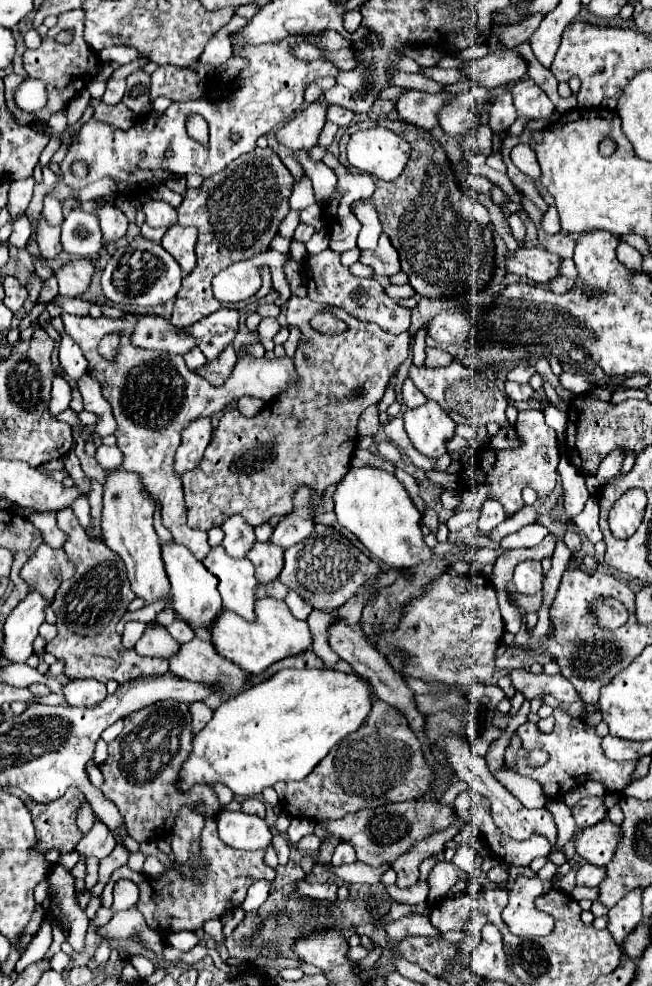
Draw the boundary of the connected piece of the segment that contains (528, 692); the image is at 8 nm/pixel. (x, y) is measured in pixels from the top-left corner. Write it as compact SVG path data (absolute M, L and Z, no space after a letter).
M517 669L517 671L511 671L511 679L515 689L521 691L527 699L539 697L539 695L551 695L563 703L571 703L579 699L579 695L575 693L575 687L571 687L571 683L561 675L545 675L545 673L533 675L531 671Z

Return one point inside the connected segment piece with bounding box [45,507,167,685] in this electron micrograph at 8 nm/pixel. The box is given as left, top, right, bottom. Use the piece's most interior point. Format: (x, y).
(88, 606)

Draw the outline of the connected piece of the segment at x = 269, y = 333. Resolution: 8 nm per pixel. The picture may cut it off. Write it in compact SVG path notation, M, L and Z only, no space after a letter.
M265 317L265 319L259 323L257 333L259 333L263 339L273 339L275 333L277 333L279 329L281 329L281 325L277 323L277 319L273 319L273 317Z

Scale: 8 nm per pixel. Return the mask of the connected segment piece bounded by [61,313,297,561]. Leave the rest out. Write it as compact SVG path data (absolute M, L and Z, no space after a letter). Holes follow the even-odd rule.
M61 313L61 321L65 333L81 347L89 363L87 365L89 375L93 375L101 383L101 393L113 407L113 415L117 421L117 431L115 431L117 447L123 453L121 469L141 475L141 483L147 489L147 493L151 493L161 501L163 525L171 531L175 543L185 545L199 561L203 561L211 545L207 543L205 531L187 527L187 507L183 499L181 477L173 471L175 451L181 443L181 431L197 417L213 415L225 409L231 401L237 401L241 395L259 397L263 401L275 399L279 391L283 391L287 385L295 383L297 379L293 359L289 357L255 359L251 355L245 355L237 361L231 377L223 385L213 387L209 381L189 371L181 355L133 347L129 341L131 331L137 323L137 317L133 315L125 315L123 319L109 319L109 317L93 319L91 315L77 317L69 313ZM115 331L121 335L121 339L117 347L117 357L111 363L99 355L97 347L105 335Z

